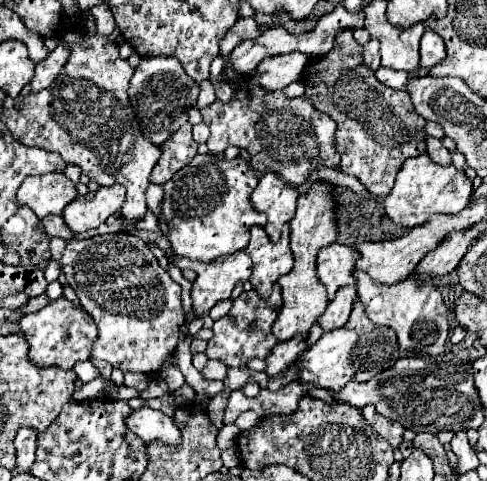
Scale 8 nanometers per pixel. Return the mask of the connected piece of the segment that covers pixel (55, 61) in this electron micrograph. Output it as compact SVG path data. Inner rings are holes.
M59 41L57 49L43 63L39 63L35 67L35 75L31 79L31 91L39 93L39 91L47 89L55 81L55 77L59 75L59 71L63 69L67 57L69 57L69 47L65 47L65 43Z

